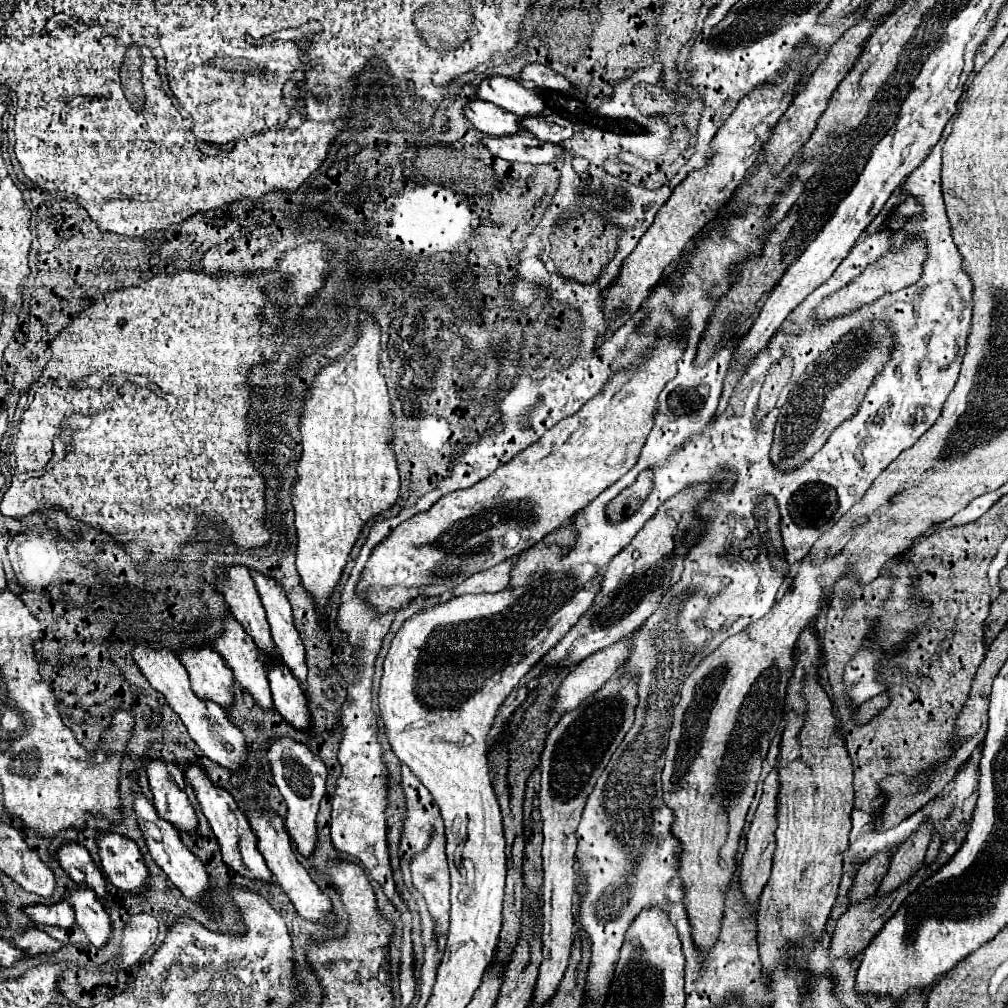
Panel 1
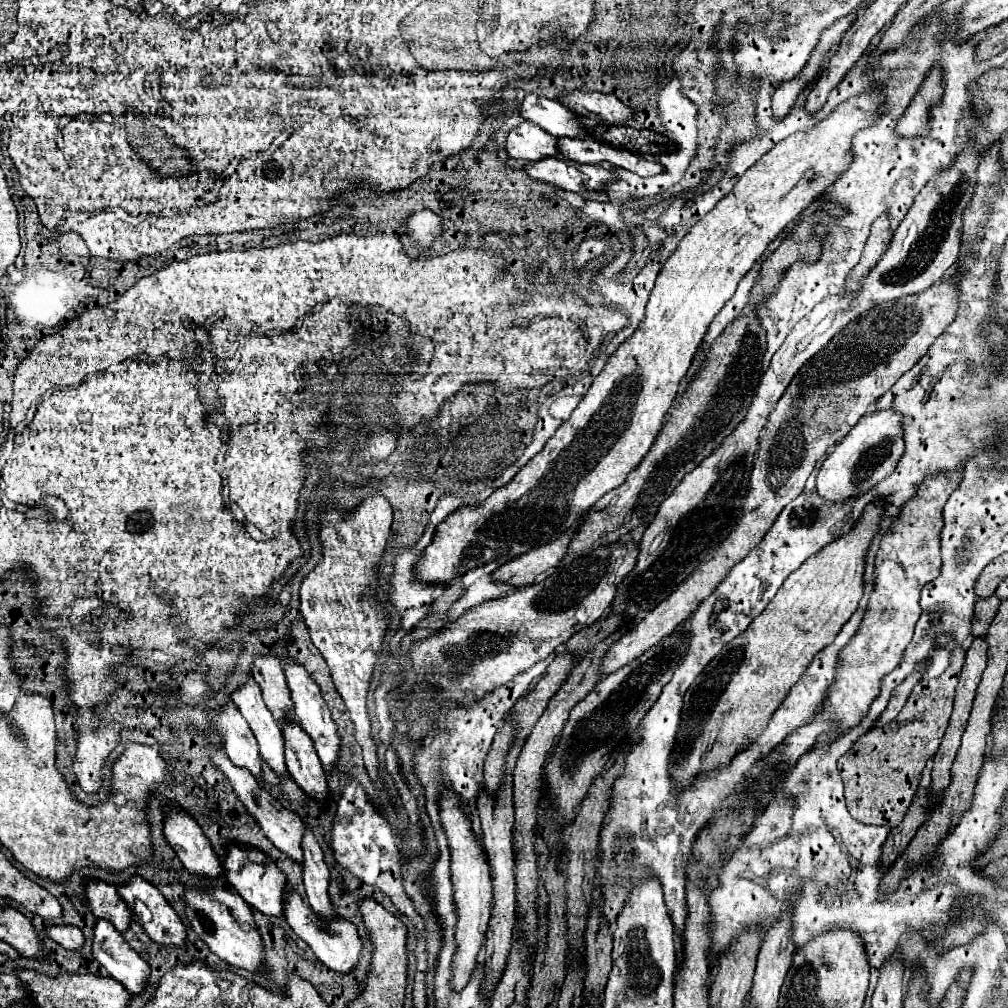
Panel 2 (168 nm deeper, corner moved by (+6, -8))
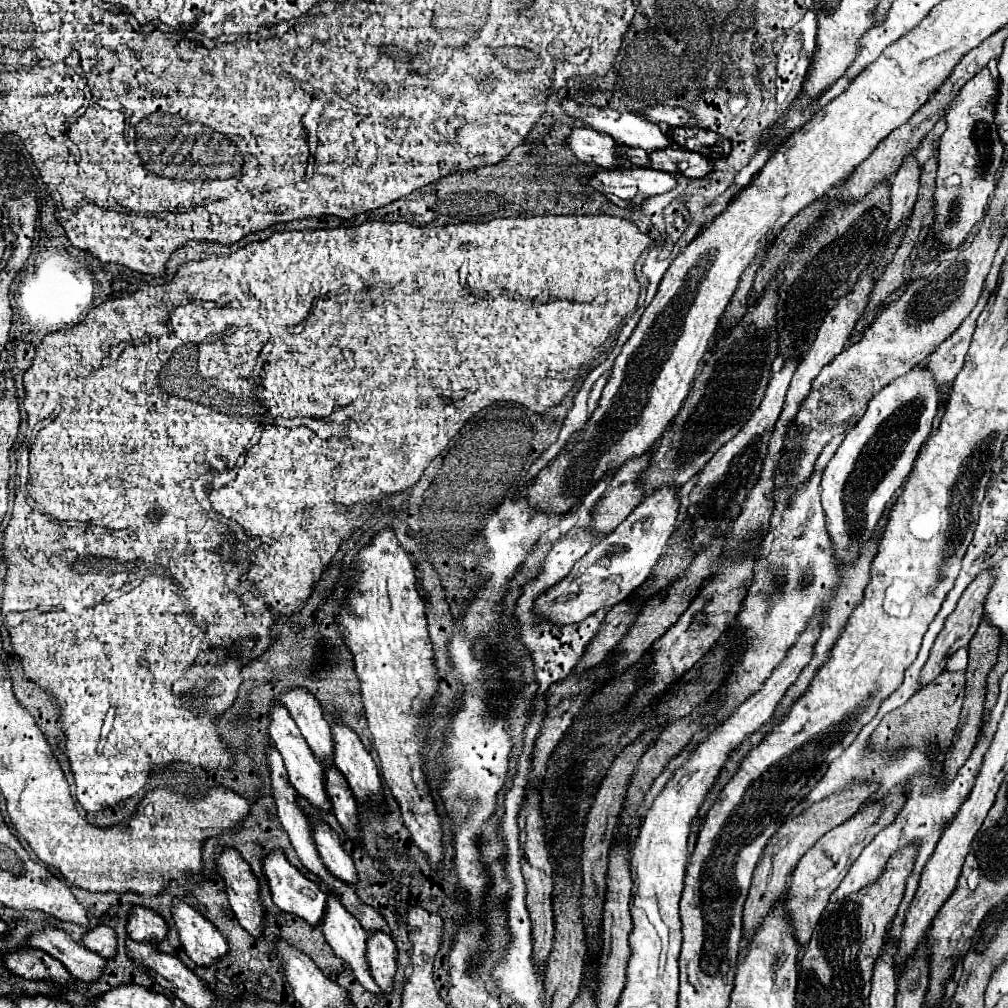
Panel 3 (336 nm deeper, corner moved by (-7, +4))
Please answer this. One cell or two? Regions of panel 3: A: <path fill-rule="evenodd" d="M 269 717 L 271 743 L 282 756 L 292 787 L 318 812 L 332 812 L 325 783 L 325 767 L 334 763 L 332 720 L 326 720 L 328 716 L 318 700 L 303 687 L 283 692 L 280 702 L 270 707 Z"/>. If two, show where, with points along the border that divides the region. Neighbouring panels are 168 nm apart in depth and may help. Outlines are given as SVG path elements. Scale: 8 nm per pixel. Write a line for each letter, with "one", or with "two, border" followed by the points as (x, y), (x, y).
A: two, border (280, 701), (297, 726), (310, 752), (325, 766)

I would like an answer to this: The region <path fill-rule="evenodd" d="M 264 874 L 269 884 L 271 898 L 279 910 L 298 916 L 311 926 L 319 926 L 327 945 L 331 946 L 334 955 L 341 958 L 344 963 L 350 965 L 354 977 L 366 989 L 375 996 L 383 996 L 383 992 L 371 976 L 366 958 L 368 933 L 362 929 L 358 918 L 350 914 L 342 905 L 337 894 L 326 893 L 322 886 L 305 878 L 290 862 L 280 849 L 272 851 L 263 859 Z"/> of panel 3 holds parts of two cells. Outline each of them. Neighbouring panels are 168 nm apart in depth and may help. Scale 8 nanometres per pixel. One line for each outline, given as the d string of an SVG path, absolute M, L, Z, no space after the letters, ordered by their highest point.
M280 849L266 855L263 864L263 872L269 884L271 898L278 909L306 920L311 926L320 926L327 904L327 893L324 888L305 878L297 868L286 861Z
M327 893L326 912L323 915L319 928L323 933L323 937L325 937L327 945L331 946L334 955L350 965L354 977L360 982L363 989L375 996L383 996L380 986L376 984L374 977L371 976L366 958L368 933L362 929L358 918L350 914L350 911L346 910L345 906L342 905L341 899L338 898L337 894Z

